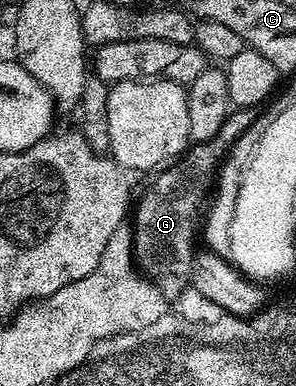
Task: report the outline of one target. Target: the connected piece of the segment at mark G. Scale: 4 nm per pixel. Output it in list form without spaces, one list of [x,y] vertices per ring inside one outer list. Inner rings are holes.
[[[254,107],[232,110],[225,125],[221,125],[221,129],[213,133],[209,141],[191,143],[178,159],[164,166],[154,176],[156,179],[148,185],[147,192],[140,199],[138,196],[133,207],[133,258],[136,268],[150,279],[164,296],[171,297],[178,291],[185,290],[187,286],[196,287],[204,295],[200,296],[206,302],[215,303],[229,313],[244,317],[258,315],[268,302],[266,293],[259,288],[262,286],[248,279],[228,260],[203,249],[195,251],[195,238],[200,238],[201,224],[204,222],[216,179],[219,178],[225,152],[246,133],[256,118],[257,111]]]

